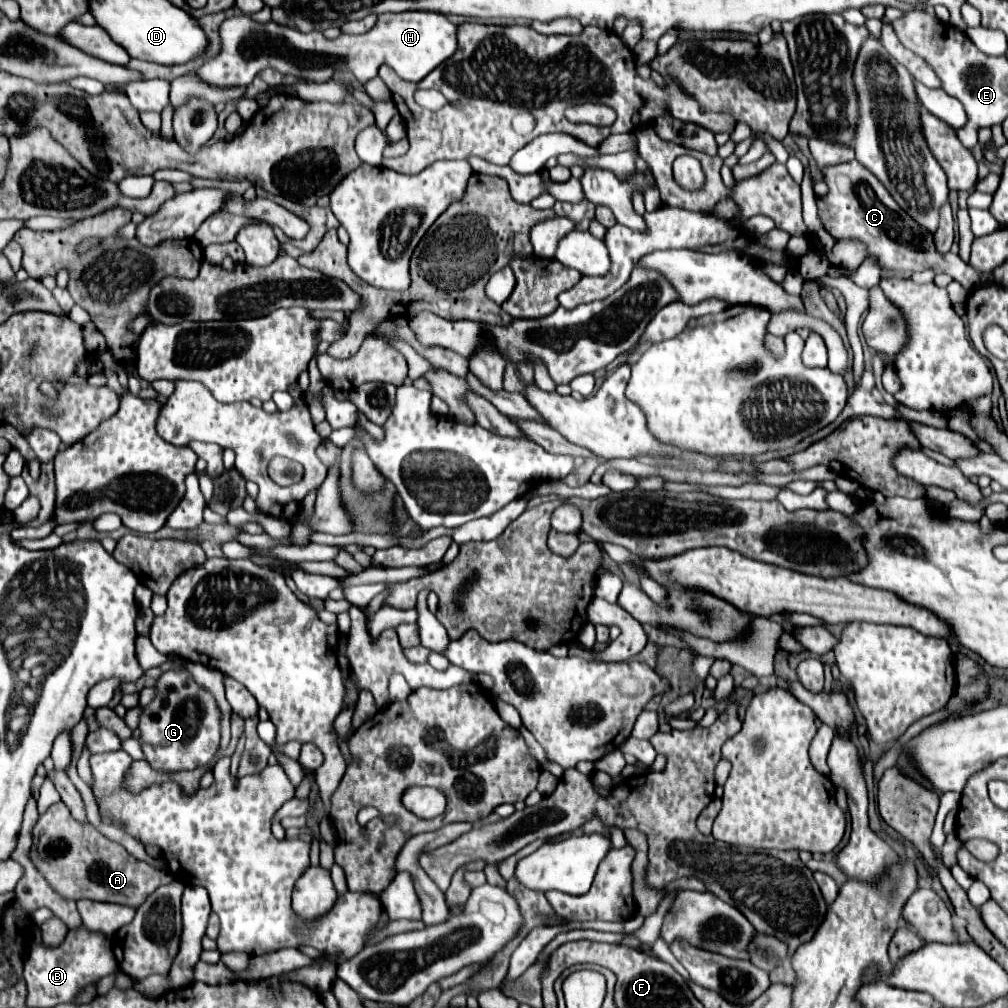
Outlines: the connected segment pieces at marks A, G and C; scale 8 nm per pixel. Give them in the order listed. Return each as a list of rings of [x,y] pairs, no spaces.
[[[58,802],[52,804],[42,816],[40,826],[34,832],[34,844],[30,850],[32,862],[48,878],[54,890],[60,890],[66,898],[80,900],[90,898],[98,902],[118,902],[122,906],[140,908],[144,900],[162,884],[172,880],[168,870],[156,870],[154,866],[126,856],[126,848],[118,842],[110,842],[94,826],[84,830],[76,820],[72,820],[68,808]]]
[[[170,670],[156,684],[158,696],[140,718],[142,752],[152,768],[194,770],[208,764],[220,746],[220,710],[214,698],[202,690],[186,670]]]
[[[858,160],[826,166],[822,174],[834,174],[834,182],[828,182],[828,194],[816,199],[822,224],[826,232],[832,234],[836,242],[840,240],[858,240],[866,246],[866,254],[878,258],[882,270],[894,270],[898,274],[912,274],[922,270],[934,270],[936,274],[948,274],[960,282],[966,290],[980,284],[980,276],[954,252],[940,254],[934,244],[934,234],[922,228],[910,214],[906,214],[890,192],[884,188],[874,174],[864,168]]]

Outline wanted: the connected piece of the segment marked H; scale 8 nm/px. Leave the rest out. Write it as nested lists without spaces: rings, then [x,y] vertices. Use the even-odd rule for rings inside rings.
[[[398,12],[398,14],[380,14],[378,22],[372,30],[348,36],[342,34],[334,40],[328,40],[322,32],[300,32],[292,26],[282,26],[276,22],[260,24],[250,16],[234,16],[226,18],[220,26],[222,50],[218,56],[208,60],[196,70],[196,76],[218,88],[234,88],[252,84],[254,76],[264,68],[274,68],[278,72],[290,74],[294,78],[312,78],[312,80],[328,80],[342,74],[354,74],[360,84],[366,84],[370,78],[378,74],[378,68],[386,62],[394,72],[408,80],[408,58],[416,58],[418,74],[428,74],[430,64],[432,70],[448,60],[458,46],[458,26],[452,24],[440,12]]]

